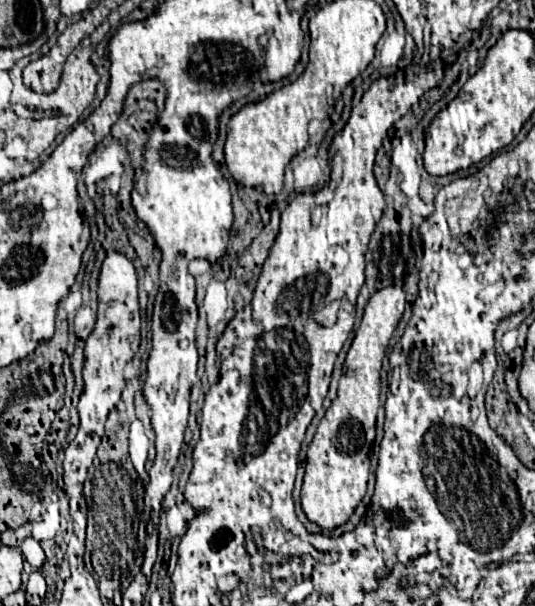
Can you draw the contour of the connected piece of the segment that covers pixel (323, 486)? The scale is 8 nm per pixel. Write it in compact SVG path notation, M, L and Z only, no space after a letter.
M384 287L370 297L344 361L338 397L332 401L308 447L301 506L308 521L322 529L334 529L346 523L366 493L370 473L368 453L376 435L376 411L380 405L380 367L388 341L404 313L404 303L406 295L400 287Z

